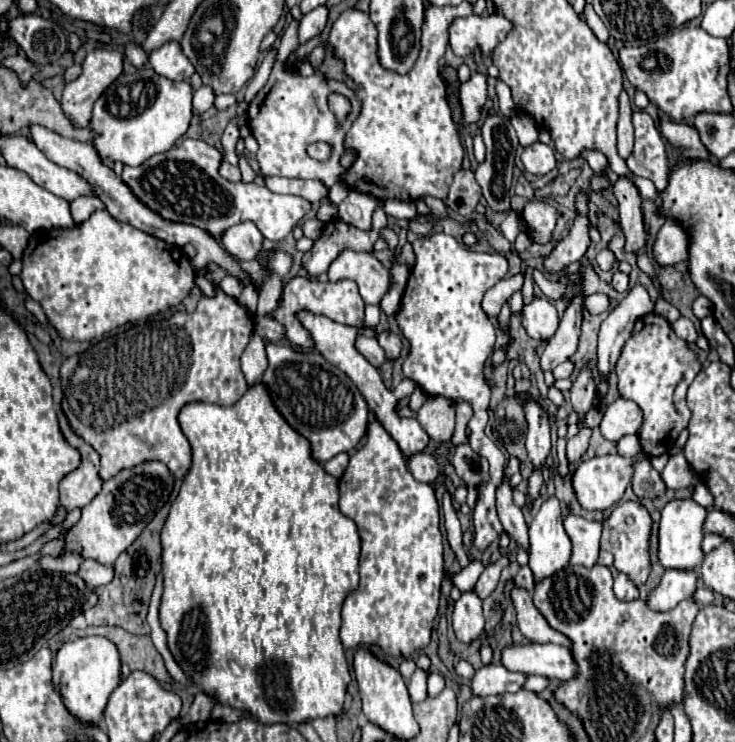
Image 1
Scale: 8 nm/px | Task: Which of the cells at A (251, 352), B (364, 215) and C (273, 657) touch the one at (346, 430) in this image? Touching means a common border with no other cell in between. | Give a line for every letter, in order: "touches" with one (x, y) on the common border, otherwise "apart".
A: touches (267, 360)
B: apart
C: touches (289, 423)

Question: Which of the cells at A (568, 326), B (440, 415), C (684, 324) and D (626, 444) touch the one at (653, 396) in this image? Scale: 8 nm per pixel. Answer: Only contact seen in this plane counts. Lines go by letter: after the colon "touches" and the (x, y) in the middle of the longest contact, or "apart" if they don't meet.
A: apart
B: apart
C: touches (677, 335)
D: touches (639, 442)

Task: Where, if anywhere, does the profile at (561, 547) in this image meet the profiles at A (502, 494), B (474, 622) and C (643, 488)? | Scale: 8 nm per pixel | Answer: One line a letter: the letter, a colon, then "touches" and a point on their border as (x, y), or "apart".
A: touches (528, 536)
B: apart
C: apart

